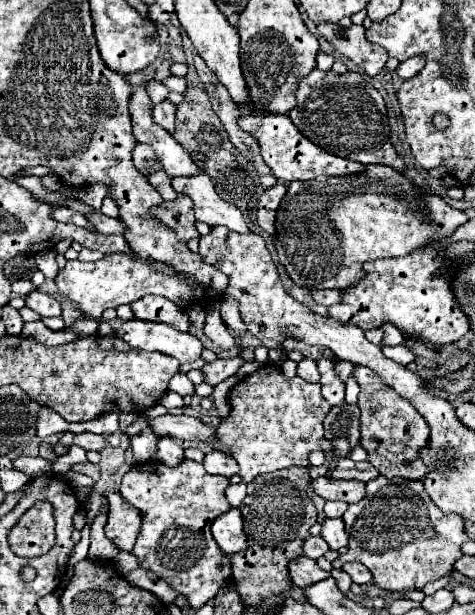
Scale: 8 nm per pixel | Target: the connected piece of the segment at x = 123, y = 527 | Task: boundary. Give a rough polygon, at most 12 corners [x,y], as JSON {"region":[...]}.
{"region":[[117,492],[107,494],[105,536],[131,550],[143,514]]}

